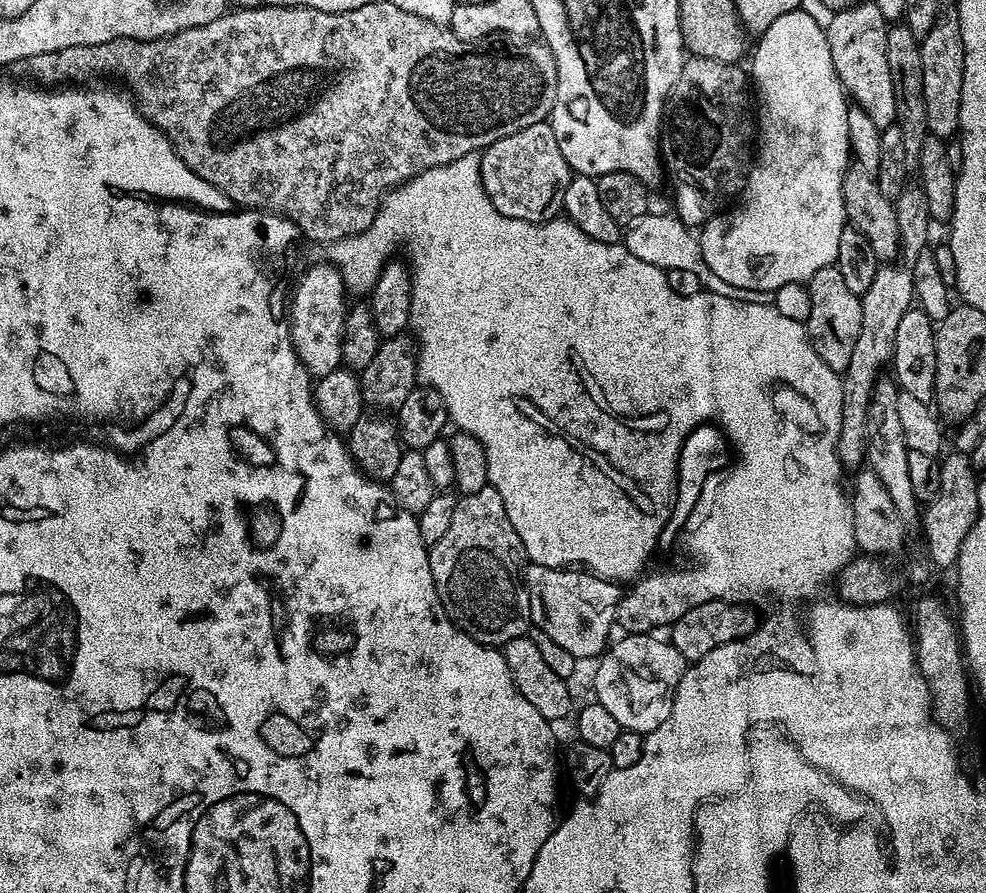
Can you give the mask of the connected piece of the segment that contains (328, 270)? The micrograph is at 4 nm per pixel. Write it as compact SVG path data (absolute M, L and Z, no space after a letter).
M321 262L297 282L292 305L289 308L287 305L286 319L292 345L313 378L325 376L341 367L344 316L349 310L349 305L344 304L344 296L346 289L340 271L330 263Z

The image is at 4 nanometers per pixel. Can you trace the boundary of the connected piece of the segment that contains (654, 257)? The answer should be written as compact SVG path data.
M649 210L645 216L638 218L638 222L627 225L622 232L624 249L641 262L650 262L650 266L658 266L665 272L670 270L690 270L698 277L701 289L722 294L726 298L734 298L738 302L758 302L759 304L773 303L774 296L771 292L762 290L742 290L742 286L730 286L706 266L706 258L702 258L702 246L699 235L689 225L684 224L675 214L667 216L664 212Z

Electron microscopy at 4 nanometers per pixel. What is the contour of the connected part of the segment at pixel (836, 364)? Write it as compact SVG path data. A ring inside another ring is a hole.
M836 266L818 270L818 274L814 274L806 283L810 294L810 318L806 321L808 337L818 358L822 358L830 370L842 374L850 366L850 357L858 342L858 330L862 330L860 297L846 287L846 281Z

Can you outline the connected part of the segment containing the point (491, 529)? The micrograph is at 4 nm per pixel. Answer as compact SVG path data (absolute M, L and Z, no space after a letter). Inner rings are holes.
M489 486L469 496L461 495L457 499L454 518L448 531L437 544L429 547L428 561L434 586L438 590L438 598L446 614L457 628L470 634L470 638L474 638L480 644L502 646L529 631L532 615L528 586L524 582L526 553L522 546L522 538L518 538L518 530L510 526L506 506L502 506L502 494L498 494L498 490Z

